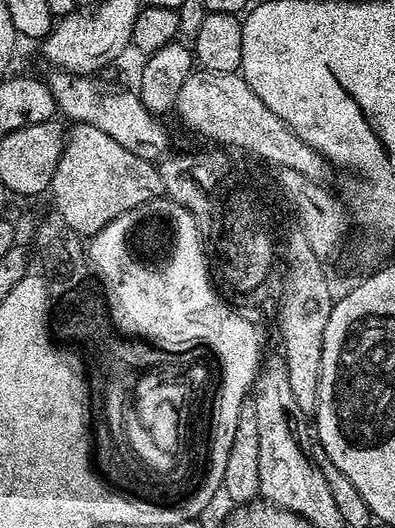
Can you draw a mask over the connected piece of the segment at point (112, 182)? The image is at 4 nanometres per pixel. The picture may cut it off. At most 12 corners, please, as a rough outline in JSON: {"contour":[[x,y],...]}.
{"contour":[[73,123],[50,197],[90,238],[164,196],[153,161]]}

